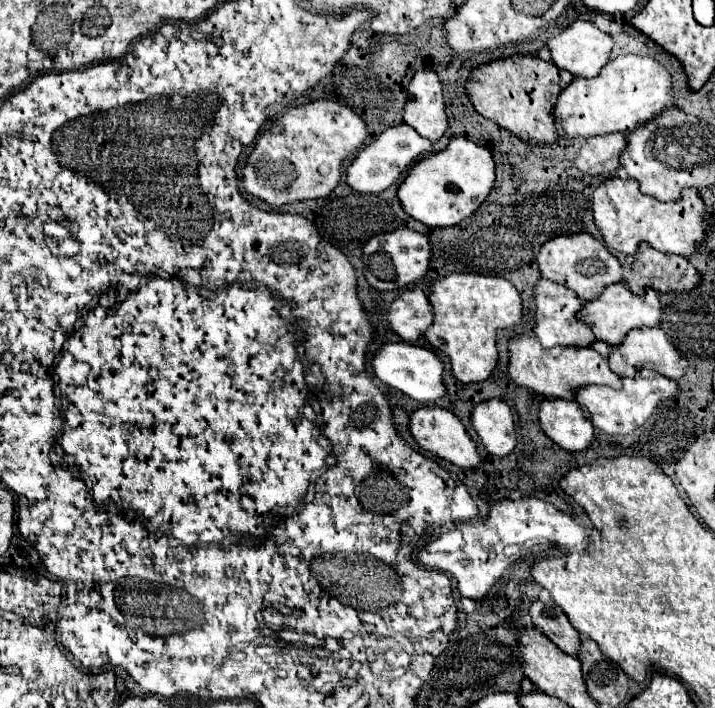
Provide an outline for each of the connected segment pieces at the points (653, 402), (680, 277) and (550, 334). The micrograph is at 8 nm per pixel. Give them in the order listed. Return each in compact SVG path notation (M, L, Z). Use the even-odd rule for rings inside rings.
M639 370L633 378L621 378L621 388L613 390L609 386L595 386L587 384L575 390L575 402L583 406L589 412L589 420L595 428L607 432L607 434L631 434L635 428L643 426L643 422L653 414L653 410L679 394L677 382L667 380L665 376L659 376L659 372L651 370Z
M639 244L631 272L625 276L625 284L631 292L639 294L645 288L657 292L683 292L699 284L699 272L683 258L675 254L661 254L649 244Z
M541 278L535 284L535 334L543 348L553 348L553 346L591 346L595 342L595 336L587 324L581 320L575 320L575 312L583 306L583 302L575 296L575 292L563 288L561 284L553 284L551 280Z

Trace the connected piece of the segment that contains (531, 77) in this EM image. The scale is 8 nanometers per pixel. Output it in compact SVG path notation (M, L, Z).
M515 54L477 66L465 84L465 94L469 96L473 108L487 120L517 134L529 144L543 144L557 138L551 112L559 92L571 80L573 76L557 68L553 62L545 62L533 54Z

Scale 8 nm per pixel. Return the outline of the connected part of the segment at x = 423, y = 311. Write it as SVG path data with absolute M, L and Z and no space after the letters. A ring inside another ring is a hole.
M421 288L401 292L387 308L387 322L399 338L403 338L405 342L417 342L423 336L423 328L429 328L431 324L431 304L427 304L427 294Z

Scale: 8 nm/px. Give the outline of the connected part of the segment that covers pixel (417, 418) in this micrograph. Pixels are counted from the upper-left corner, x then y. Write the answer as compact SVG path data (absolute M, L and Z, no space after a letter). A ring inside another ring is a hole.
M423 406L419 410L415 410L409 418L409 430L413 434L413 438L417 440L417 444L429 452L433 452L435 456L453 462L461 468L475 468L479 466L479 454L477 454L477 446L475 442L469 438L469 434L465 432L465 426L461 424L461 420L439 406Z

